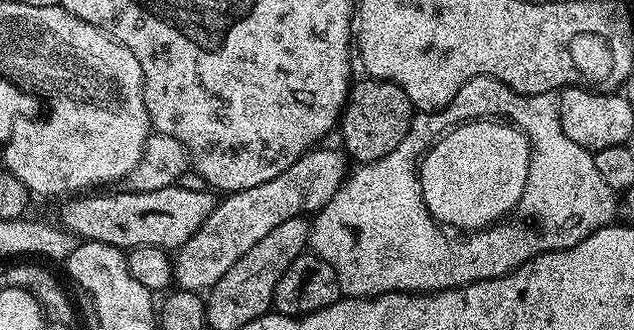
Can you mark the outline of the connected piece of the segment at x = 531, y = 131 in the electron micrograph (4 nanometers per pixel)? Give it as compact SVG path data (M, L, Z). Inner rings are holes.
M479 75L478 77L470 77L470 81L466 81L466 85L462 85L462 89L458 89L458 93L454 93L454 101L450 101L450 105L446 105L441 111L421 111L413 114L412 124L406 133L406 137L402 141L402 145L398 145L398 149L394 149L394 153L386 153L386 157L382 157L373 163L359 164L345 178L343 185L338 189L338 193L332 200L325 205L322 210L315 212L314 218L311 220L308 229L308 241L311 250L319 255L322 261L329 263L336 271L336 276L340 282L340 290L345 296L353 299L371 299L377 295L389 295L395 291L406 291L409 293L435 293L437 291L445 291L446 289L454 289L455 287L465 287L471 283L478 281L486 281L487 279L497 279L503 275L509 275L511 271L516 271L526 261L530 261L534 257L538 257L547 251L561 251L567 247L578 245L586 237L590 237L590 233L594 233L599 227L609 226L617 218L618 215L618 195L610 189L610 185L606 185L606 181L602 181L598 169L594 169L594 154L591 151L582 149L582 145L574 145L574 141L570 141L570 137L566 137L566 133L562 133L562 125L560 124L560 97L555 91L547 91L546 93L538 93L537 95L523 95L502 82L501 79L495 79L489 75ZM472 120L501 120L521 128L531 143L531 161L529 167L529 176L526 177L525 191L522 193L521 201L517 204L514 215L515 217L505 218L501 222L484 227L456 227L443 225L436 221L423 201L423 194L420 192L420 179L417 175L418 164L433 143L438 142L448 131L460 124L468 123Z

